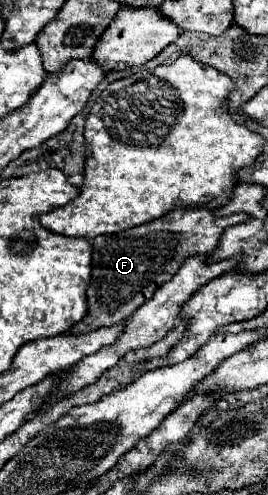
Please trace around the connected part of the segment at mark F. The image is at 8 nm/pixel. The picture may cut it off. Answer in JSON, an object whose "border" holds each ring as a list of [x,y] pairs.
{"border":[[[185,208],[169,212],[147,224],[123,230],[119,234],[97,236],[91,240],[91,282],[87,288],[87,314],[65,334],[93,332],[103,326],[125,322],[143,302],[153,298],[153,292],[171,280],[183,260],[197,254],[211,254],[219,244],[225,228],[249,220],[247,214],[231,214],[215,218],[205,208]]]}

